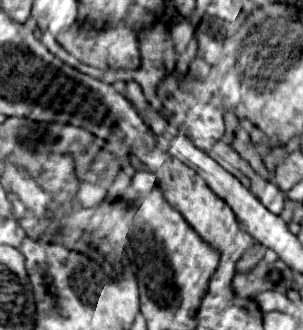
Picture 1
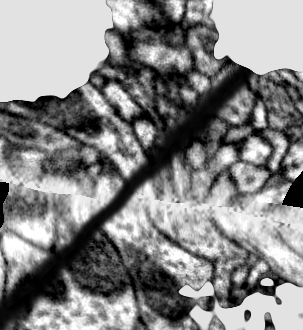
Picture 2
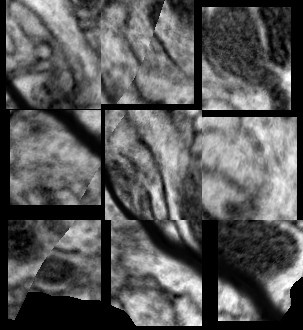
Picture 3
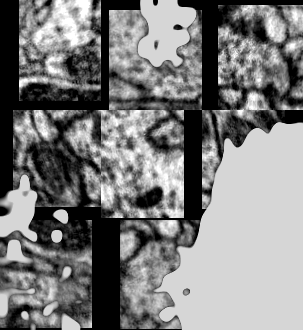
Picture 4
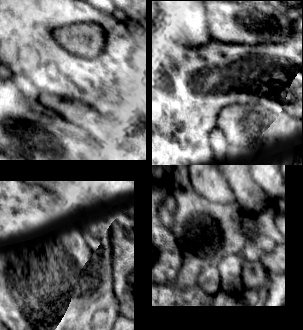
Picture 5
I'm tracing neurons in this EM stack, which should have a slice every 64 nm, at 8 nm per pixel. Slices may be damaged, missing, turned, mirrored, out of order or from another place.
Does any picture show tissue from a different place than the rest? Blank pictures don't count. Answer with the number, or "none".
none

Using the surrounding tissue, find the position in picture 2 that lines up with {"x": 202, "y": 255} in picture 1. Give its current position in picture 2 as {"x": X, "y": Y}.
{"x": 195, "y": 267}

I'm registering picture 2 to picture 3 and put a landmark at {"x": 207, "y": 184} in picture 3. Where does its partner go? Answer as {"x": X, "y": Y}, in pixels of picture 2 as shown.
{"x": 57, "y": 143}

